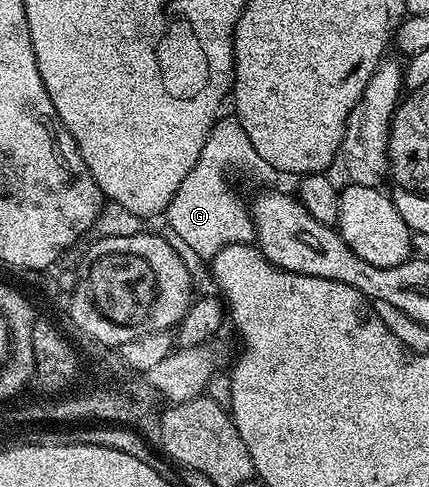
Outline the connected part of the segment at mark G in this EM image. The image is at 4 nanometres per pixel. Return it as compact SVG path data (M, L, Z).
M234 115L224 116L217 116L212 124L198 163L190 167L190 175L182 179L182 187L174 191L174 199L170 199L166 210L167 228L177 232L201 259L216 257L218 251L231 245L247 245L256 236L249 206L246 201L244 205L232 186L232 173L249 173L252 177L270 173L266 159L254 151L254 143L250 143L246 131L242 131L240 120Z

